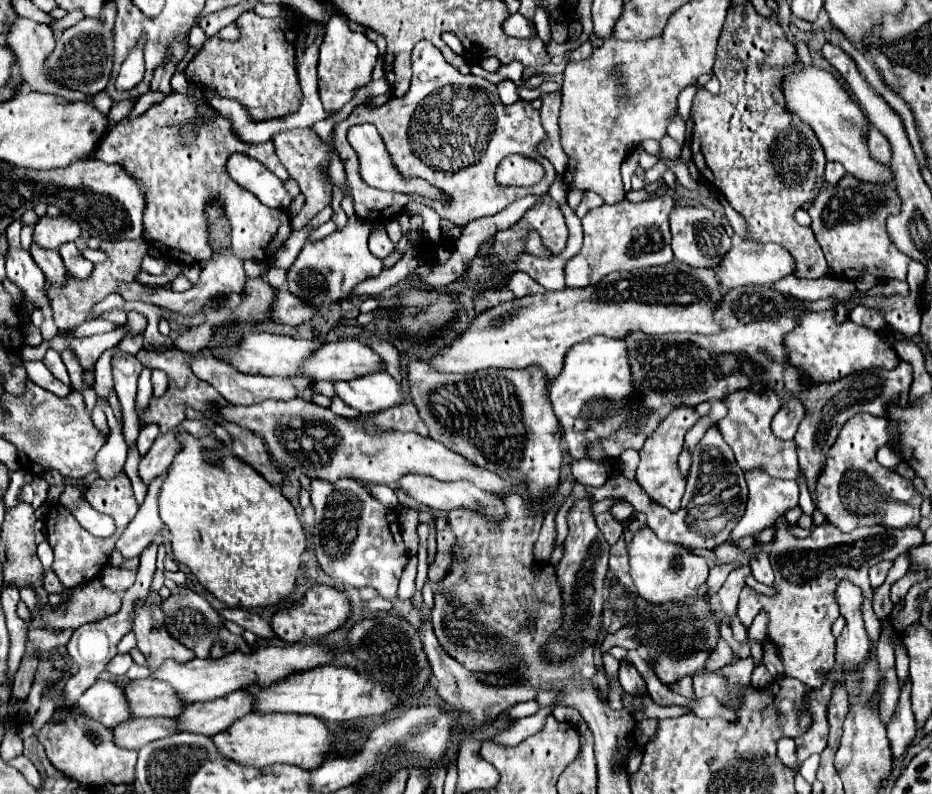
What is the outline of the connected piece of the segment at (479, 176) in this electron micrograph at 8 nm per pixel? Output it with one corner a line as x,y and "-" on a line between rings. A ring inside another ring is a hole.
418,42
412,52
412,84
408,94
402,98
390,98
382,106
366,106
360,104
354,112
336,124
334,128
334,144
340,152
346,170
348,170
348,188
354,196
356,216
362,216
366,222
386,224
396,214
404,212
406,204
416,200
410,194
398,192
382,192
368,186
360,178
360,164
354,148
348,144
348,128
354,124
374,124
382,134
382,140
392,156
392,162
398,170
410,170
412,176
420,176
430,184
446,190
452,196
450,206
442,206
440,202
424,202
434,208
440,218
450,220
452,224
464,228
468,222
492,216
504,210
508,204
528,196
528,194
546,194
550,184
556,178
554,166
536,152
536,144
544,142
546,130
540,122
540,114
532,110
530,102
518,100
512,106
500,102
496,86
478,76
464,76
454,66
450,66
440,50
430,42
-
526,150
528,156
544,164
546,176
542,184
530,188
504,188
496,182
496,168
504,156

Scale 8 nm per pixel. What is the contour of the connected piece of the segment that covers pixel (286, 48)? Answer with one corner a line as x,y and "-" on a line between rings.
246,10
234,20
234,24
240,30
240,38
234,42
222,40
218,36
208,38
204,48
194,56
194,60
184,70
186,78
190,82
202,84
206,88
214,88
222,96
238,100
240,104
244,104
250,110
250,116
254,120
268,120
274,116
284,116
288,112
296,112
300,106
300,100
302,100
302,90
300,90
298,76
296,76
296,58
294,58
296,38
298,38
296,22
290,16
260,18
254,10

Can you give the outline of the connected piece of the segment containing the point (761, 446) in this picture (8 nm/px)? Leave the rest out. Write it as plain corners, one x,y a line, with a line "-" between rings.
736,390
722,400
728,408
728,414
716,424
722,432
724,440
736,454
738,466
748,472
754,468
762,468
772,478
792,480
798,474
798,458
796,458
796,442
794,440
780,440
772,434
770,422
774,414
780,410
780,398
774,390

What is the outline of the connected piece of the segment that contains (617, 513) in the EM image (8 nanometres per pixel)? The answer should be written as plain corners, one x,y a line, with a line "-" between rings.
618,502
618,504
614,504
614,508
612,508
610,512
614,514
614,518
618,518
620,522
624,522
624,520
628,520
628,518
632,516
634,508
632,508
632,504
628,504
628,502

